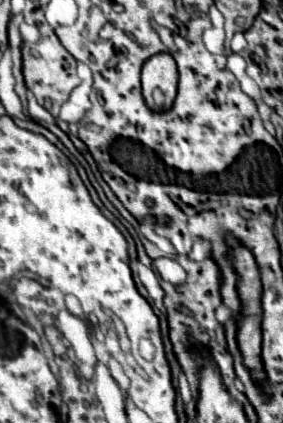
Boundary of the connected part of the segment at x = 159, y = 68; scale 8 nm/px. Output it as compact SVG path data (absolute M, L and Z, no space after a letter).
M158 53L150 57L144 67L142 67L142 95L146 105L154 111L154 101L152 101L152 91L160 89L166 97L164 109L168 111L174 105L176 99L176 89L178 89L178 69L176 61L168 53Z

